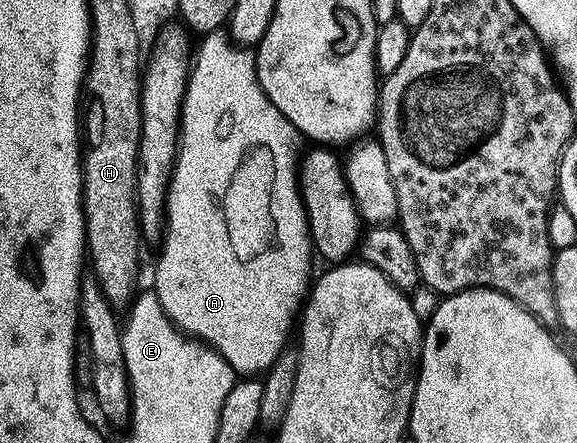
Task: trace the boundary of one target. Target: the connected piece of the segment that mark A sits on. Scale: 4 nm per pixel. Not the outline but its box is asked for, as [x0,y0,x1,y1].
[154,29,314,376]

